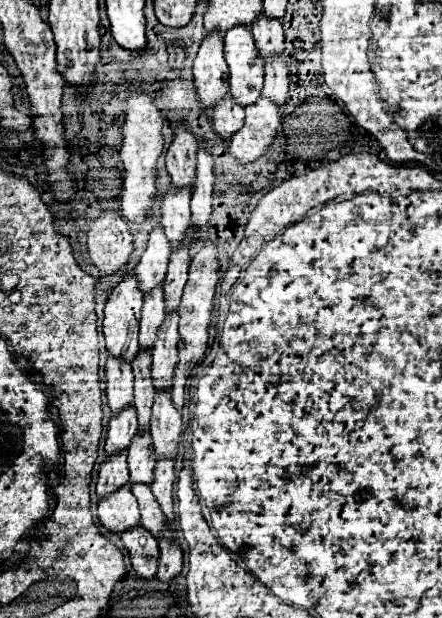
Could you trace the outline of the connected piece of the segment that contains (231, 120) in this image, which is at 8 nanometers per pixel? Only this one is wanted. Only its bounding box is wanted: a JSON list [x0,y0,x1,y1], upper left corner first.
[212,97,244,141]

